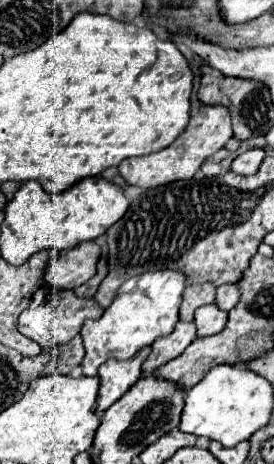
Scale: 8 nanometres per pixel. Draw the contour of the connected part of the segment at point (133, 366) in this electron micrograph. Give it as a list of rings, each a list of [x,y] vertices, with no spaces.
[[[150,348],[132,356],[132,360],[106,360],[100,370],[100,388],[96,398],[96,414],[102,416],[106,408],[110,408],[116,400],[120,400],[140,378],[142,362],[148,358]]]

